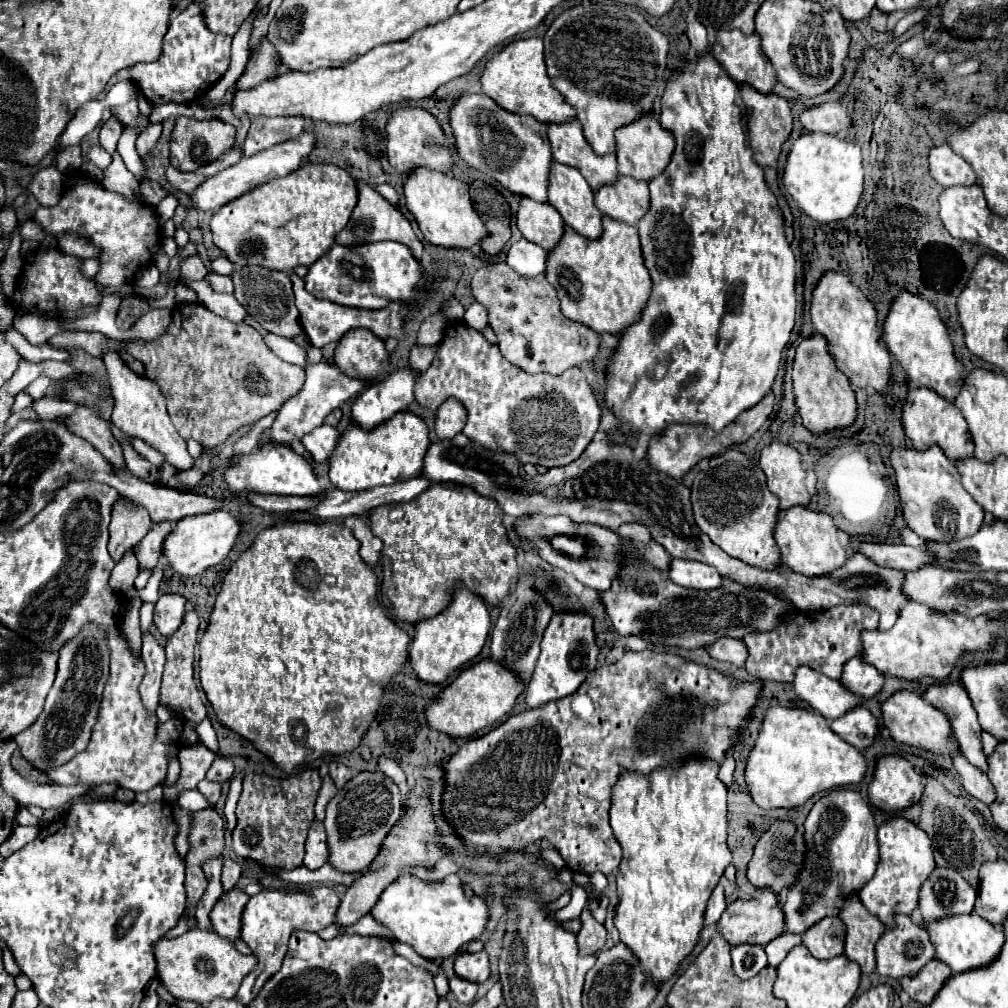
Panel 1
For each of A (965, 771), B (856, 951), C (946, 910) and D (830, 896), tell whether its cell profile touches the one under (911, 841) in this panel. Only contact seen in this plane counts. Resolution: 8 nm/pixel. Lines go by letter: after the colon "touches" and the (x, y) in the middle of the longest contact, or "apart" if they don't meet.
A: apart
B: touches (871, 912)
C: touches (922, 884)
D: touches (877, 861)

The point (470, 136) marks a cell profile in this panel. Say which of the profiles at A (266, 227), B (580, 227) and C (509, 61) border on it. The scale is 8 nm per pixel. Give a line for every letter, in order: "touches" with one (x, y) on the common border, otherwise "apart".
A: apart
B: touches (548, 181)
C: touches (514, 112)

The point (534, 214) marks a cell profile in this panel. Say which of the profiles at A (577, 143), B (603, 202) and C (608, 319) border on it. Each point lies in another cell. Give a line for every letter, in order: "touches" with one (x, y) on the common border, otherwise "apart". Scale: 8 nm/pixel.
A: apart
B: apart
C: touches (559, 241)

